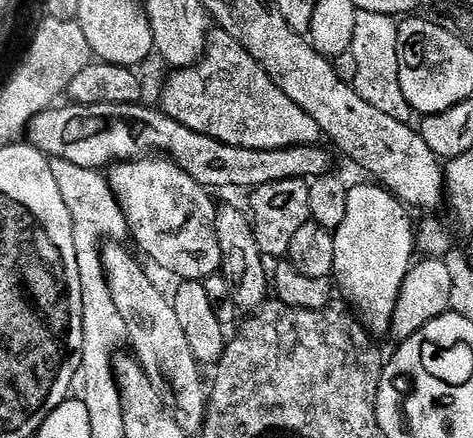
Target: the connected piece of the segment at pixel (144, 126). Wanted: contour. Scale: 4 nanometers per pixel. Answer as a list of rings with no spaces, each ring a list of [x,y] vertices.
[[[65,102],[36,113],[29,121],[27,140],[44,156],[53,160],[66,160],[75,162],[75,166],[98,170],[108,169],[114,162],[139,160],[160,154],[174,160],[184,172],[195,178],[195,182],[210,190],[252,190],[267,186],[267,182],[305,180],[314,176],[330,175],[332,168],[329,167],[333,164],[334,153],[321,144],[287,146],[279,150],[247,150],[239,146],[227,146],[207,134],[195,134],[195,130],[187,130],[183,122],[175,122],[175,118],[161,111],[160,107],[148,108],[147,104]]]

